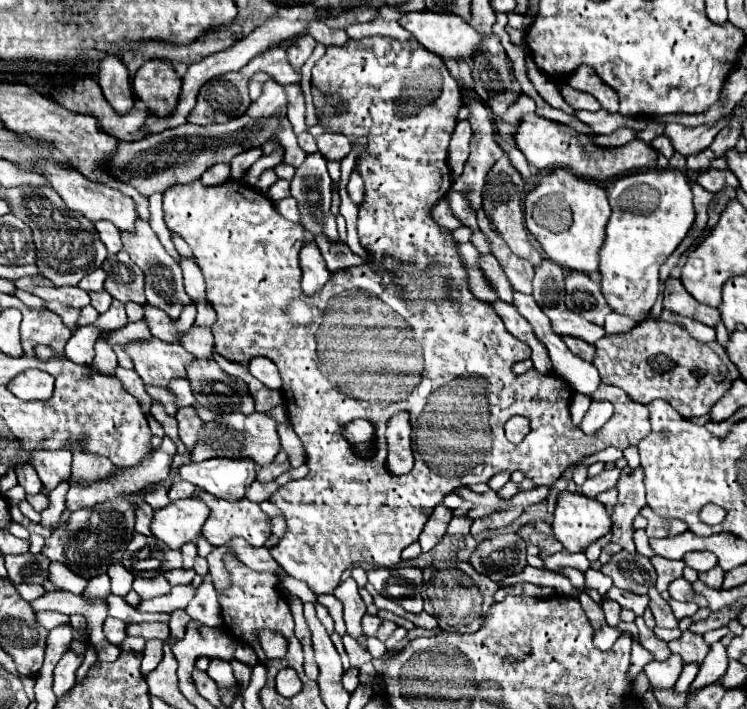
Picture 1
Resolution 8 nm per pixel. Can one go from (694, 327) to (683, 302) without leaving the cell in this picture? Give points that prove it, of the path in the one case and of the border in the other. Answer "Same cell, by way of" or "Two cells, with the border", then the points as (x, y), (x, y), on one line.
Two cells, with the border (664, 310), (691, 317), (691, 319), (696, 319), (709, 327), (715, 328)

